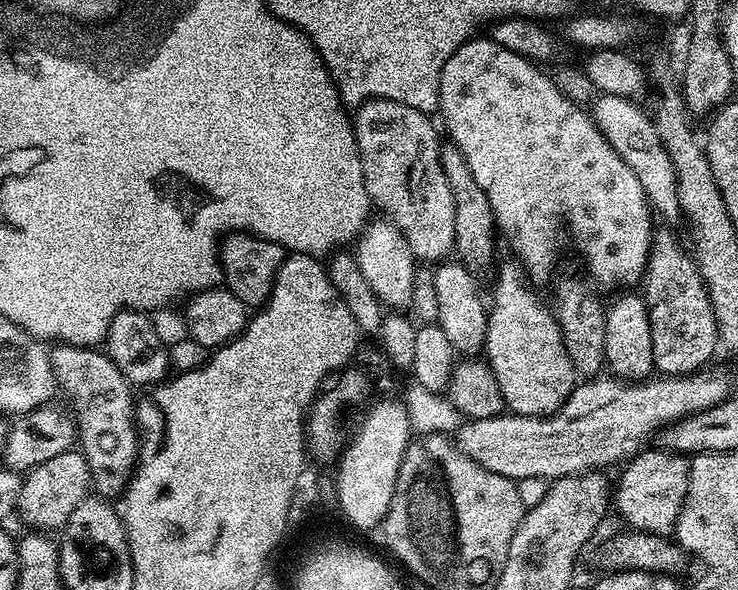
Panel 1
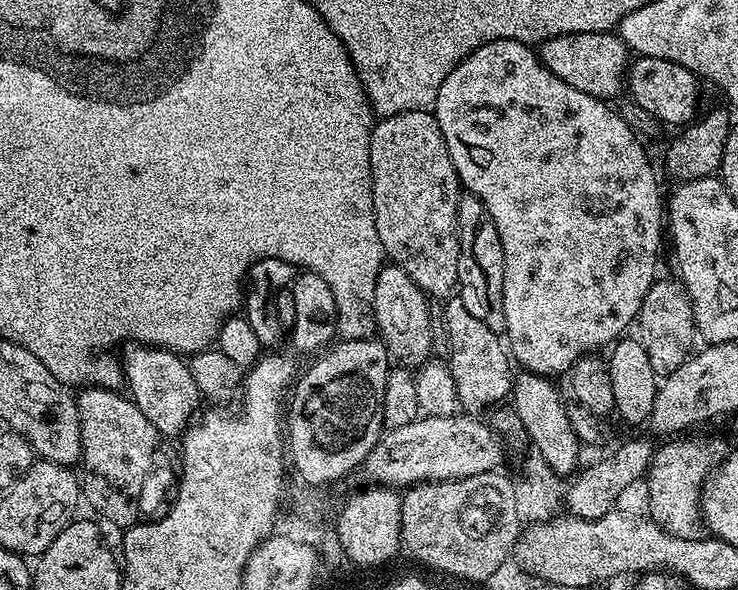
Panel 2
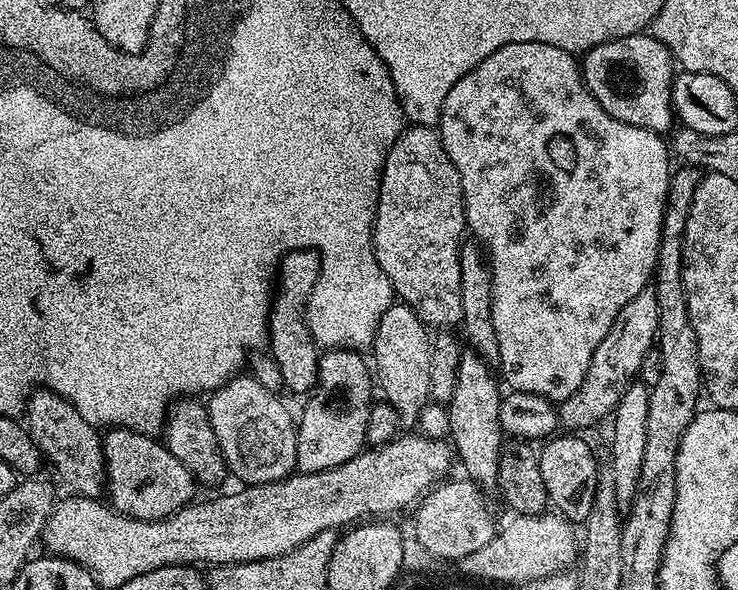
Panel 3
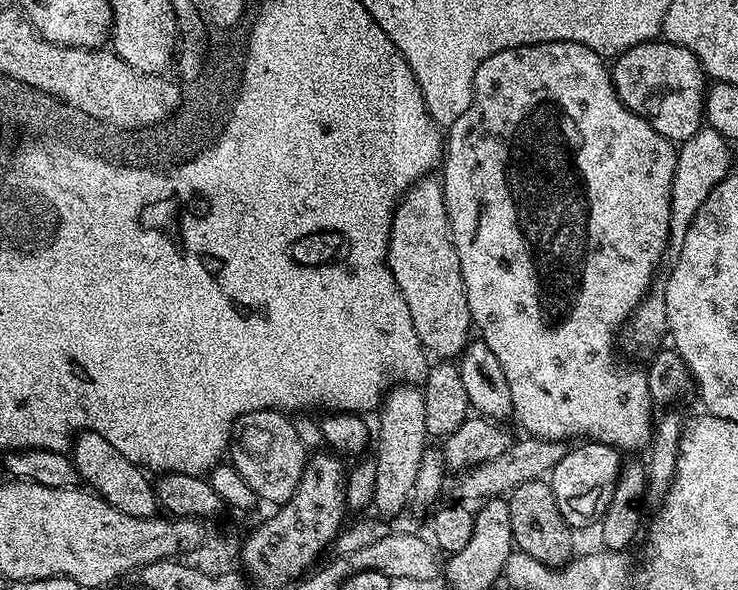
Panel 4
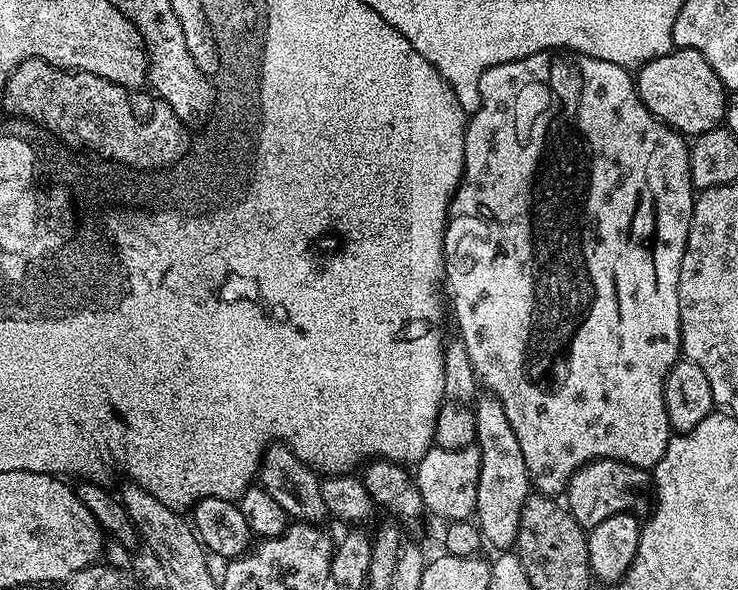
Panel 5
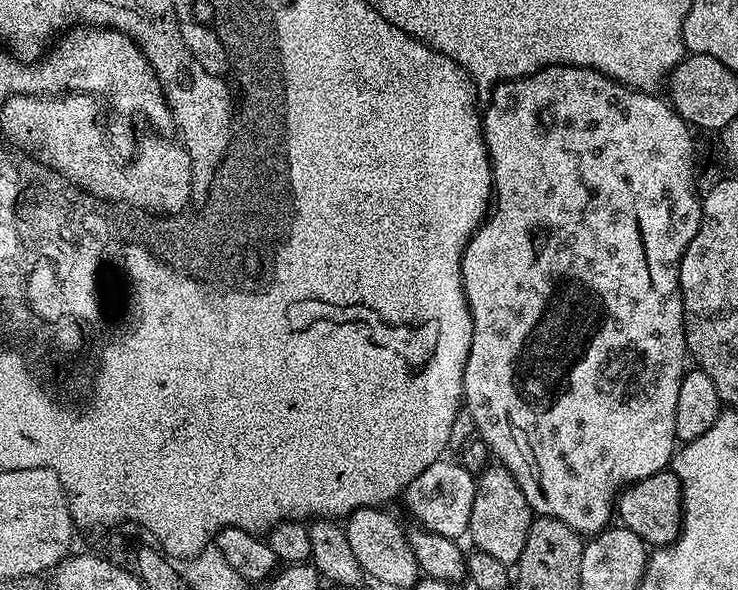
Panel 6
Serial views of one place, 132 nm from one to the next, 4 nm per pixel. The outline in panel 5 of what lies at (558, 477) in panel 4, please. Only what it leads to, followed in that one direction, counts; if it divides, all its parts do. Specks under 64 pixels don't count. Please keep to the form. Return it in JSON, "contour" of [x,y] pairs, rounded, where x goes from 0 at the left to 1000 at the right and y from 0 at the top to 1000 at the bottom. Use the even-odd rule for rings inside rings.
{"contour":[[[802,780],[787,790],[770,812],[767,859],[775,876],[793,898],[821,885],[832,871],[854,868],[867,871],[873,861],[873,841],[867,834],[881,827],[881,807],[874,795],[851,786],[846,780]]]}

